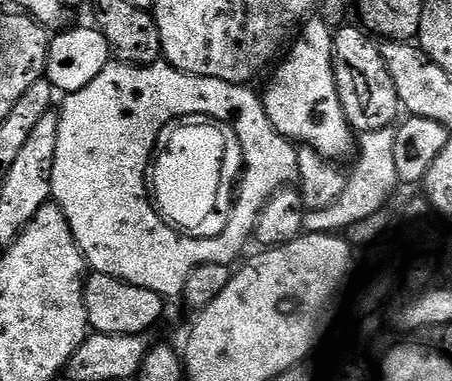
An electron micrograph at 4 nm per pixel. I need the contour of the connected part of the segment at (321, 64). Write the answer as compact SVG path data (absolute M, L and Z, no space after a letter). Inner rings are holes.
M318 16L308 17L302 23L297 37L290 43L289 49L286 51L286 54L288 53L287 59L285 59L285 54L282 61L274 67L274 70L276 69L275 75L268 80L267 91L262 91L261 94L265 112L269 116L273 128L277 128L277 132L282 138L294 140L304 147L311 147L321 157L330 160L347 157L347 159L350 159L357 150L356 131L352 130L349 123L347 123L347 117L341 108L339 93L337 92L337 82L333 72L333 64L331 63L334 39L333 30L326 27Z

